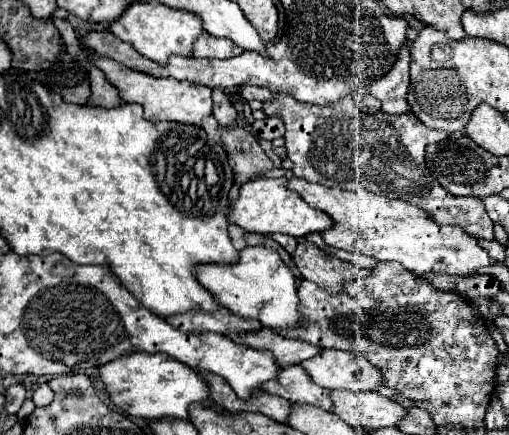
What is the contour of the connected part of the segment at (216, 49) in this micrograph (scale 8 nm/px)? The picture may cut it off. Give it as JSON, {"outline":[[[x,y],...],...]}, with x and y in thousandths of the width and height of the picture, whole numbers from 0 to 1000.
{"outline":[[[407,74],[391,83],[379,106],[379,129],[387,133],[458,133],[473,120],[477,115],[470,115],[450,87],[415,87]]]}

